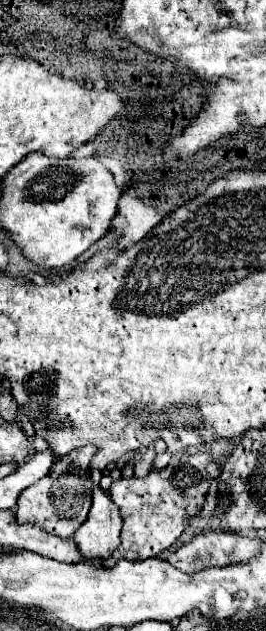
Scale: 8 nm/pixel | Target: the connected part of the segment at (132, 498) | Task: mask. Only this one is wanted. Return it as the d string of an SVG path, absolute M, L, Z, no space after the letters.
M186 453L164 469L150 467L150 473L142 479L122 477L120 481L114 481L110 487L110 499L114 499L114 503L122 511L122 543L112 555L102 561L102 565L112 567L120 559L144 561L168 549L184 531L186 515L194 515L194 511L198 511L198 507L202 507L206 501L206 493L210 491L212 483L212 477L206 473L210 463L212 457L209 454Z

